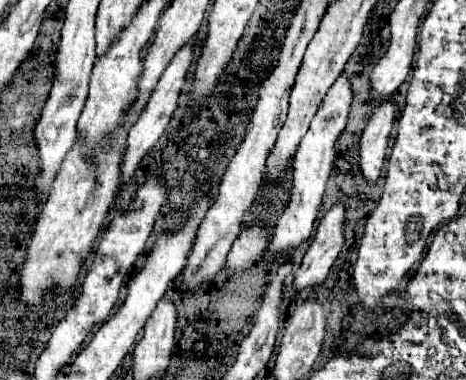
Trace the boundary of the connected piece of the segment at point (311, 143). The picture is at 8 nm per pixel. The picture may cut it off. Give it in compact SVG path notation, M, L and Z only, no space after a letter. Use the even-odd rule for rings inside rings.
M342 72L336 82L330 86L330 90L326 92L316 116L312 118L312 124L306 132L306 136L302 138L296 158L294 158L294 188L290 194L290 204L284 210L284 214L280 216L276 230L274 230L274 238L266 250L268 260L276 262L276 256L282 250L290 250L300 246L304 240L310 238L312 228L314 228L314 220L318 216L318 208L320 208L320 200L324 196L326 190L326 182L334 170L334 162L336 162L336 140L338 136L344 132L346 128L346 120L348 120L348 112L350 112L350 104L352 104L352 84L346 72Z

